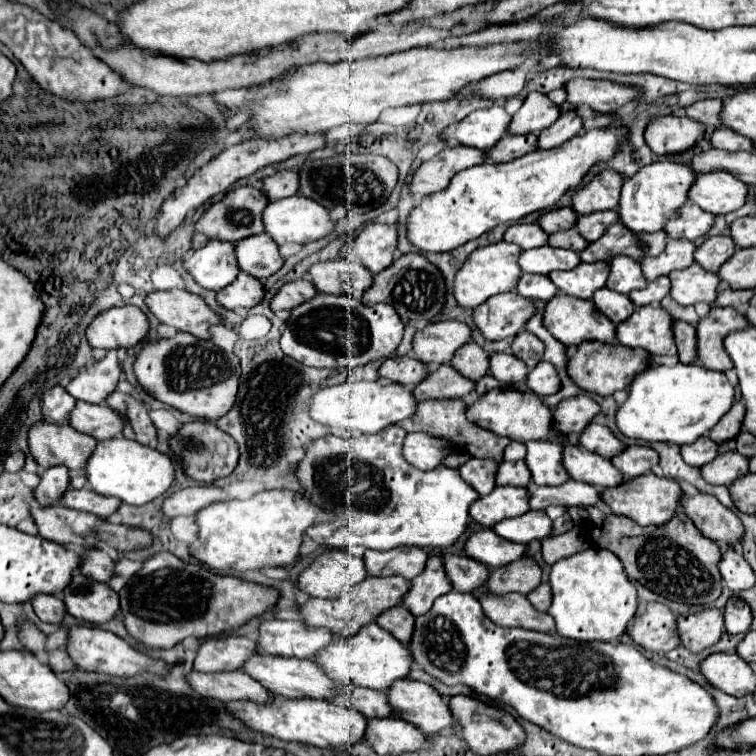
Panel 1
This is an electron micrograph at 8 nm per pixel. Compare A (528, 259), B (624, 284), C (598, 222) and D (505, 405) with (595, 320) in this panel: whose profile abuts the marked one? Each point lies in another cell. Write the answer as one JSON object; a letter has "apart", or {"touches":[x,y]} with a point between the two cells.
{"A":"apart","B":"apart","C":"apart","D":"apart"}

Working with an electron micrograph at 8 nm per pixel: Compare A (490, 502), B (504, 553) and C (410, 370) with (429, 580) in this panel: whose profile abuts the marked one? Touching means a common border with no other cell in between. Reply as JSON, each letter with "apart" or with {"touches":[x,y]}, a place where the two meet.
{"A":"apart","B":"apart","C":"apart"}

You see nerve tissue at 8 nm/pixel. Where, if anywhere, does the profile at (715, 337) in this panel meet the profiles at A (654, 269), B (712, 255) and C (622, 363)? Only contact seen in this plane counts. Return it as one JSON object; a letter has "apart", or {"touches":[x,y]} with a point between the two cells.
{"A":"apart","B":"apart","C":"apart"}

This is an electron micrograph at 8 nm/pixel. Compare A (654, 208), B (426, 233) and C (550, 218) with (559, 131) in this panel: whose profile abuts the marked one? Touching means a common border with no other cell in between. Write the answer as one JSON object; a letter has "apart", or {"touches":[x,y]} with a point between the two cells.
{"A":"apart","B":{"touches":[561,143]},"C":"apart"}

